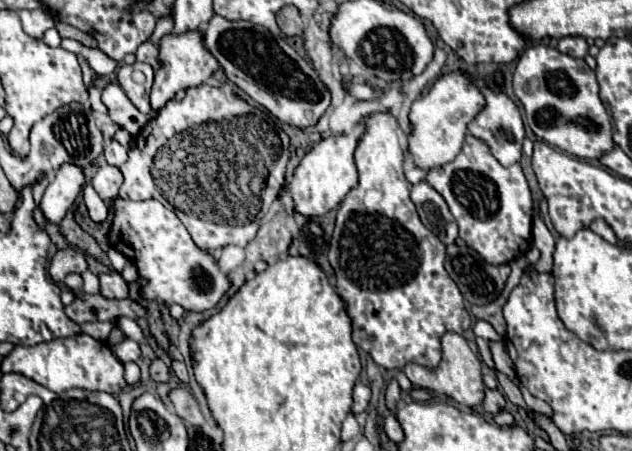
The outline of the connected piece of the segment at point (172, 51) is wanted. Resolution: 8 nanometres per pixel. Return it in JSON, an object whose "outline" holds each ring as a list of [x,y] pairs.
{"outline":[[[199,28],[189,30],[185,34],[165,34],[159,42],[157,62],[159,62],[159,68],[155,70],[155,82],[153,82],[153,88],[151,88],[151,108],[153,110],[163,108],[167,104],[167,100],[171,100],[175,96],[177,90],[201,86],[219,68],[219,62],[205,48],[203,32]]]}

